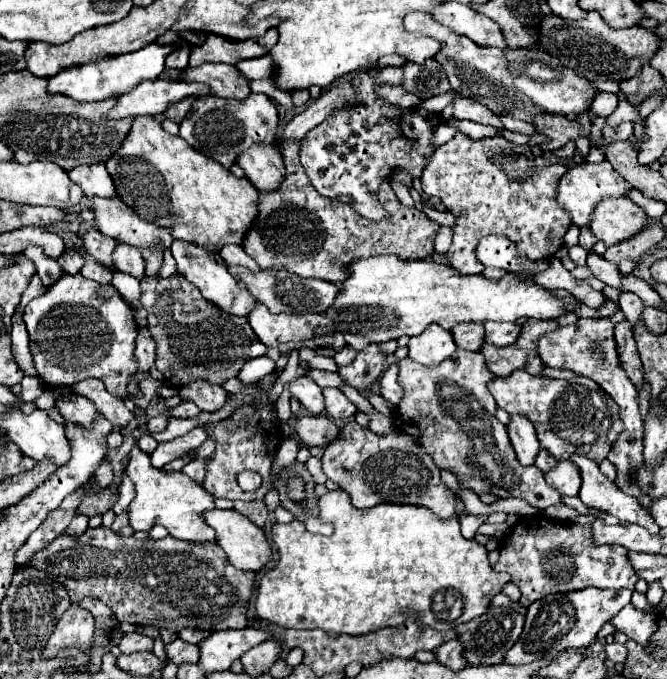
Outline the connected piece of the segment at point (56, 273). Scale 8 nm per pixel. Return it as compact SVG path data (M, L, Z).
M29 247L29 257L37 267L37 275L41 277L43 285L51 285L55 281L59 281L59 277L63 275L57 259L47 259L47 255L43 255L43 251L39 251L39 247Z

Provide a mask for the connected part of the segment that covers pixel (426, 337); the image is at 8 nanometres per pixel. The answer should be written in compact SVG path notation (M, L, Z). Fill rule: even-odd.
M431 325L421 335L411 337L407 347L409 357L423 365L437 365L457 349L453 335L449 331L443 331L439 325Z

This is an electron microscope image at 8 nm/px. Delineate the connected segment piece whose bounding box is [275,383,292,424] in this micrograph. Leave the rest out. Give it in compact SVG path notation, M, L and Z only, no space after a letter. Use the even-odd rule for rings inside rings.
M288 383L285 384L283 393L280 395L275 405L277 408L278 418L283 424L285 424L287 420L292 416Z

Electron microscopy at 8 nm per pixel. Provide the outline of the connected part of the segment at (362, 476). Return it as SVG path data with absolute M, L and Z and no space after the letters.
M349 421L343 427L341 439L331 443L321 459L323 473L349 493L351 503L357 509L375 507L379 503L397 503L427 507L439 519L457 515L455 495L441 481L439 467L435 467L431 455L427 455L419 443L401 431L379 437L367 427L359 427L355 421Z

